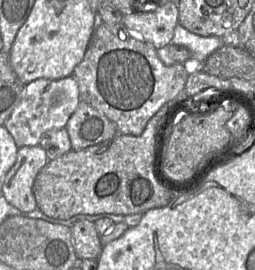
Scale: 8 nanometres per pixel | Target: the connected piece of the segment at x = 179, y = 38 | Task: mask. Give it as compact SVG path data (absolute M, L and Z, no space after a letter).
M179 23L174 29L171 44L184 46L190 51L191 57L184 63L188 70L200 67L209 55L223 46L221 38L216 36L203 37L193 34Z

